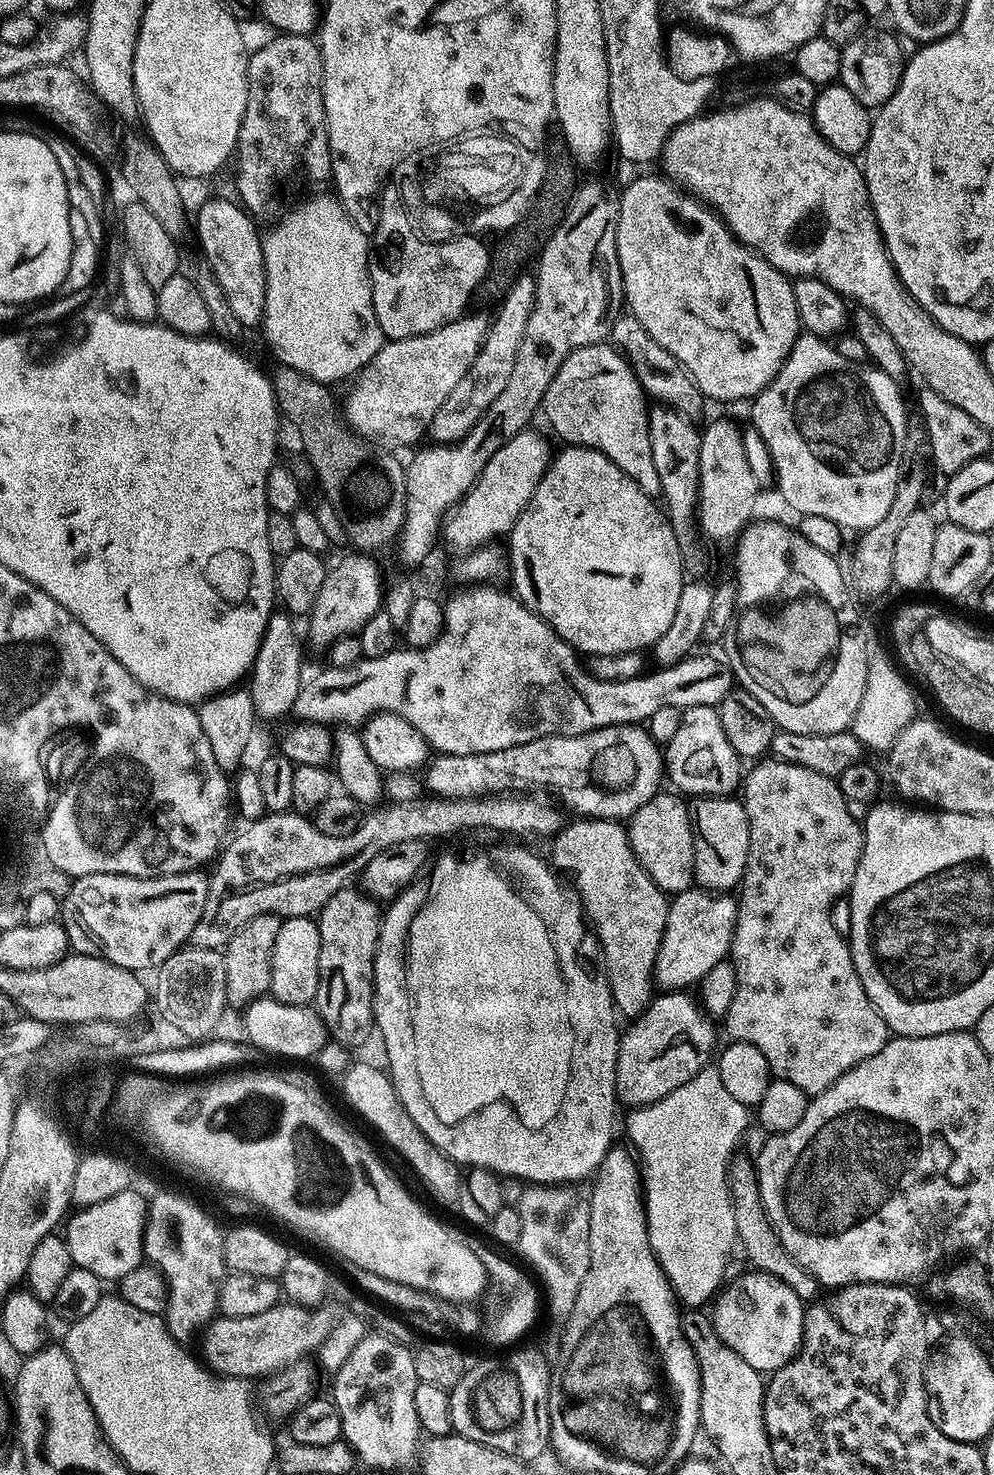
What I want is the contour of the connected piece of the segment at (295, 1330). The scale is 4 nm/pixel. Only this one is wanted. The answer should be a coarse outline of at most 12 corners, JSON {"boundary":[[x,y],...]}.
{"boundary":[[281,1302],[217,1315],[199,1355],[224,1378],[262,1378],[324,1341],[326,1324]]}

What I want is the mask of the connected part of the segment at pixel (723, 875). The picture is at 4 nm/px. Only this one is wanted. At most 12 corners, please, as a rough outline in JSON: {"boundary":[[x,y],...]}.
{"boundary":[[700,798],[690,812],[692,875],[731,893],[748,864],[744,805]]}

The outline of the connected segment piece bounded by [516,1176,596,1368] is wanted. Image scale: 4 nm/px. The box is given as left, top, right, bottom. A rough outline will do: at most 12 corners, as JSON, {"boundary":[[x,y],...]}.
{"boundary":[[595,1177],[525,1185],[518,1252],[541,1282],[541,1359],[590,1264]]}

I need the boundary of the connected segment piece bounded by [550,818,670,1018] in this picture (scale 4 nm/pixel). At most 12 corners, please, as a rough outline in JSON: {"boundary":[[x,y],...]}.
{"boundary":[[587,818],[551,837],[604,951],[615,1011],[635,1018],[670,900],[623,823]]}

